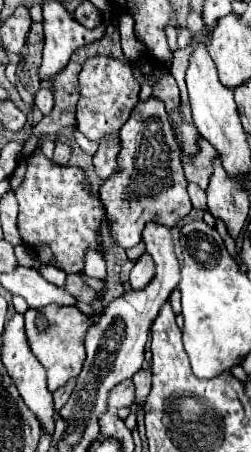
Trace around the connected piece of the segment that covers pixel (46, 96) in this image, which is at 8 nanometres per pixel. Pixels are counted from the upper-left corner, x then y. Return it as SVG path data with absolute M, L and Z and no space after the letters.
M41 87L35 95L35 105L41 109L41 113L49 113L53 109L53 93L47 87Z

